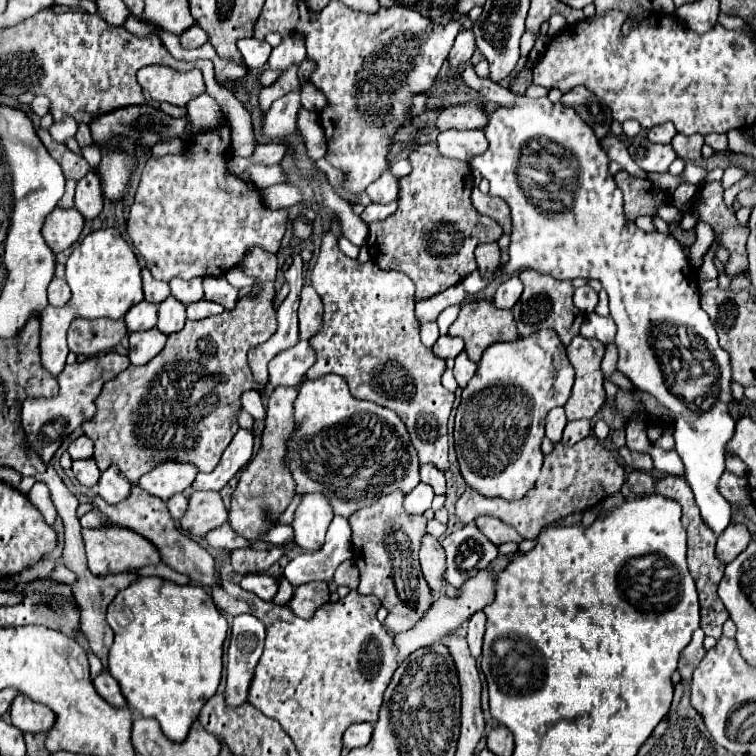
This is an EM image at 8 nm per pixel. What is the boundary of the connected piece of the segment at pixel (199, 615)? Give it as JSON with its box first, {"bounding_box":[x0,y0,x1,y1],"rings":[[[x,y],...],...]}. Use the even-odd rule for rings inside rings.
{"bounding_box":[93,577,229,743],"rings":[[[139,577],[133,585],[115,595],[107,607],[107,623],[115,631],[115,641],[109,649],[109,673],[119,681],[119,685],[107,671],[101,671],[93,679],[95,691],[111,707],[121,709],[129,703],[137,715],[157,719],[165,737],[181,743],[187,739],[201,707],[217,693],[223,671],[223,641],[229,629],[225,615],[217,609],[213,597],[199,585],[177,585],[161,577]]]}

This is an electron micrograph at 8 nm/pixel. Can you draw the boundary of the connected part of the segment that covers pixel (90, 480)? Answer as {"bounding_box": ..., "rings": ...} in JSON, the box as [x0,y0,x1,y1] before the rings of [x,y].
{"bounding_box":[73,459,101,487],"rings":[[[83,459],[83,461],[73,461],[73,475],[79,479],[81,485],[95,487],[101,471],[99,471],[95,459]]]}

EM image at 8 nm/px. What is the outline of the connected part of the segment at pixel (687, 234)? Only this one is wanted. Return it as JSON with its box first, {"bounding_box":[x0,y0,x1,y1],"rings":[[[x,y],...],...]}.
{"bounding_box":[669,223,695,245],"rings":[[[671,223],[669,227],[671,227],[671,235],[673,235],[675,239],[679,239],[681,243],[691,245],[691,243],[695,241],[695,231],[681,231],[681,229],[677,229],[677,223]]]}

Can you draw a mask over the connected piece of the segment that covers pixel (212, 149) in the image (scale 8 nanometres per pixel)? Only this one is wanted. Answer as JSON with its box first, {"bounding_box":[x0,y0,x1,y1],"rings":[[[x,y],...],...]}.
{"bounding_box":[127,123,287,281],"rings":[[[223,123],[215,131],[197,135],[187,153],[183,155],[165,155],[151,157],[141,173],[141,181],[135,193],[135,201],[127,219],[127,235],[133,241],[135,249],[147,263],[151,275],[159,281],[171,281],[173,277],[193,279],[207,275],[223,275],[227,269],[235,267],[245,251],[253,245],[259,245],[271,253],[277,253],[281,237],[285,233],[287,209],[271,211],[263,207],[261,193],[257,187],[243,183],[235,175],[225,173],[225,161],[231,157],[229,147],[229,127]]]}

